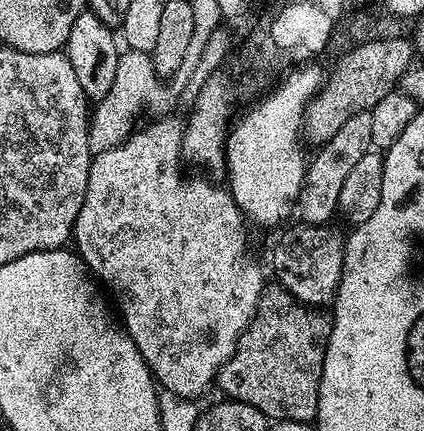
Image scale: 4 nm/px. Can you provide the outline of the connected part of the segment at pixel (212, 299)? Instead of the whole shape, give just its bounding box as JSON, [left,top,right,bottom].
[71,117,263,399]

